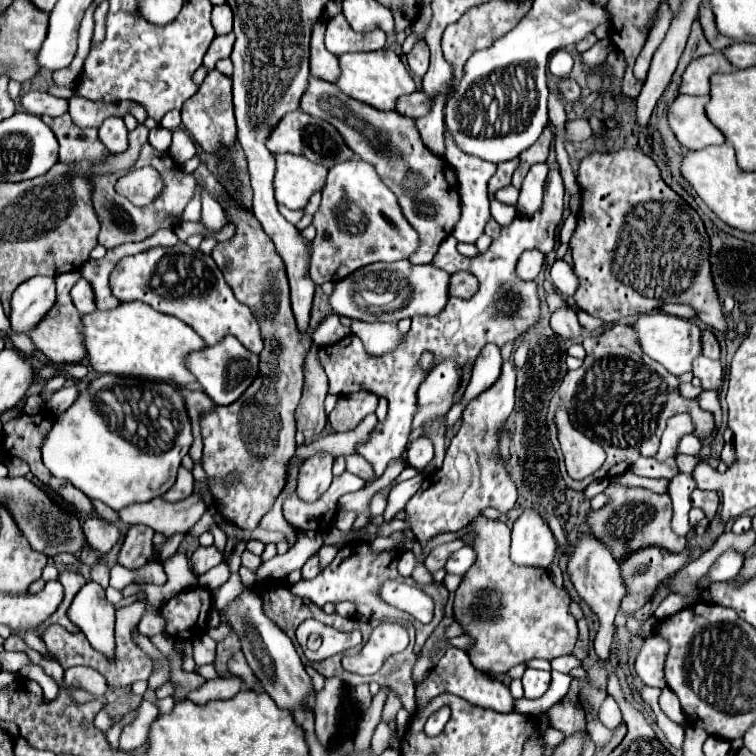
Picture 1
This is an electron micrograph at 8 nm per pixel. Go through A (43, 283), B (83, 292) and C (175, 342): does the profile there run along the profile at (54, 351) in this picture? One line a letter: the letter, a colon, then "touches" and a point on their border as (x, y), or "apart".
A: touches (50, 309)
B: touches (71, 298)
C: touches (82, 336)

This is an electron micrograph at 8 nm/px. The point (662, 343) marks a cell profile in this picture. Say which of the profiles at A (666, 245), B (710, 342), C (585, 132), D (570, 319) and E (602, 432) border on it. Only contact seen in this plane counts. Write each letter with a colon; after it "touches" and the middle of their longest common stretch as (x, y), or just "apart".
A: touches (648, 312)
B: touches (700, 340)
C: apart
D: apart
E: touches (649, 355)

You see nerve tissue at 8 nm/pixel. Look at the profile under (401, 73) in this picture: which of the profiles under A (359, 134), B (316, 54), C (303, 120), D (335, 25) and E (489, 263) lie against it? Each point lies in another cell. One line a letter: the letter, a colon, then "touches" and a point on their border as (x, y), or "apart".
A: touches (361, 101)
B: touches (339, 69)
C: apart
D: touches (360, 51)
E: apart

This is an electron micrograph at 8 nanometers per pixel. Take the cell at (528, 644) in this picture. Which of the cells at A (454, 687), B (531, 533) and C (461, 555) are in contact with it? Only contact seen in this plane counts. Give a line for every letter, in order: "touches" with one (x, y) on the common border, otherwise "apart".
A: touches (478, 669)
B: touches (518, 563)
C: touches (474, 559)

